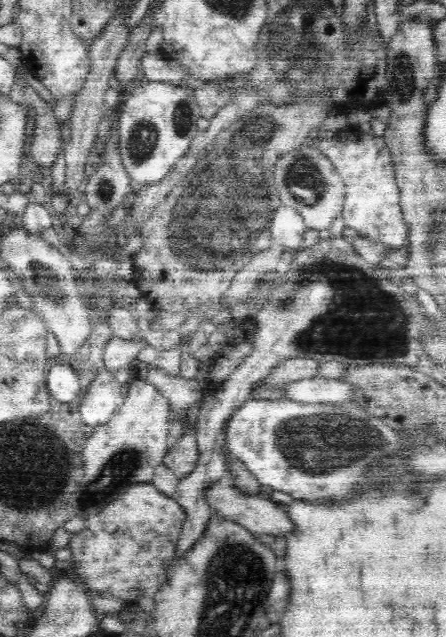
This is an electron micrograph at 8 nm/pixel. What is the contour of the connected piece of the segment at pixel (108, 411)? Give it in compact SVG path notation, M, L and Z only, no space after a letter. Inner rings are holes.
M101 368L79 402L82 424L93 430L112 420L117 407L123 402L123 396L124 387L119 384L115 375L106 368Z

